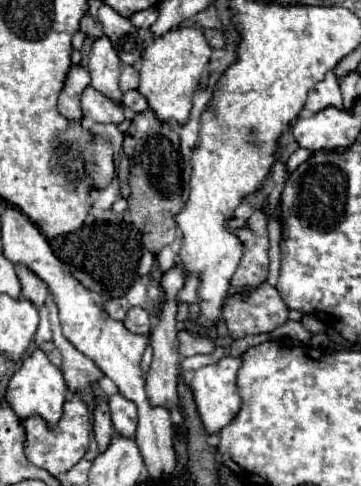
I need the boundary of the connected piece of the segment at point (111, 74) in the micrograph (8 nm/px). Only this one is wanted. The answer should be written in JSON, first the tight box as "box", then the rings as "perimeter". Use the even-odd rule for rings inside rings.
{"box":[88,36,122,102],"perimeter":[[[108,36],[96,38],[90,48],[88,56],[88,72],[92,76],[92,88],[100,90],[108,98],[120,102],[122,92],[118,88],[118,76],[120,76],[122,62],[110,42]]]}

